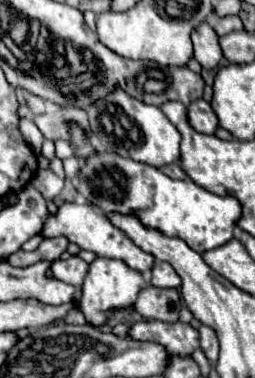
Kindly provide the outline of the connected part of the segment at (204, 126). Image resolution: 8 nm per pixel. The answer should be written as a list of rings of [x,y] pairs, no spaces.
[[[202,98],[188,106],[188,118],[190,118],[190,124],[202,134],[214,134],[218,128],[218,118],[212,106]]]

